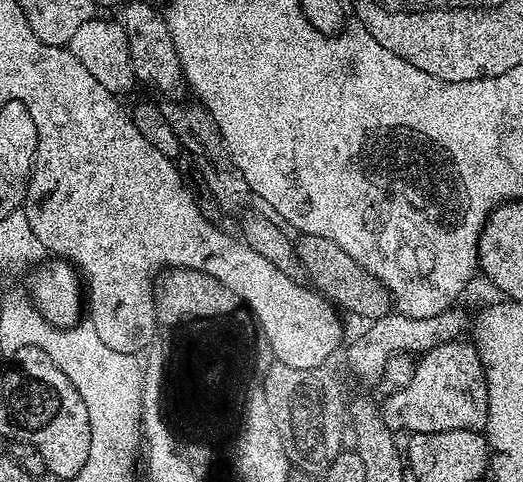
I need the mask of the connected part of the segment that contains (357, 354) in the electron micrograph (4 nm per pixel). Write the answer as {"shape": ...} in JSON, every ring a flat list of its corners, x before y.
{"shape":[[452,308,441,312,437,316,425,316,424,318,410,318,398,312,392,312,374,319,371,326,360,338,355,338,346,347,347,366,351,369,351,374,359,382,364,382,367,386,380,385,383,382,385,364,389,361,389,356,394,354,410,354,412,356,422,356,437,348,441,344,460,341,463,334,468,333,469,318,460,308]]}

